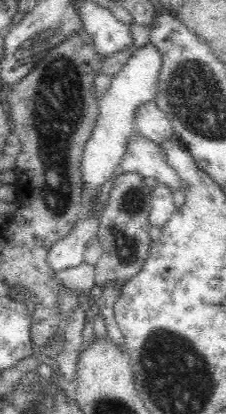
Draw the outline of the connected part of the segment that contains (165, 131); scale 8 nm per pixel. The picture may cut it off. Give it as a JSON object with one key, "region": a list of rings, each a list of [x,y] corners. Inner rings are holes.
{"region":[[[154,101],[144,104],[138,110],[135,130],[160,148],[162,148],[162,144],[166,140],[170,140],[174,136],[170,120],[168,120],[164,112],[158,108]]]}

